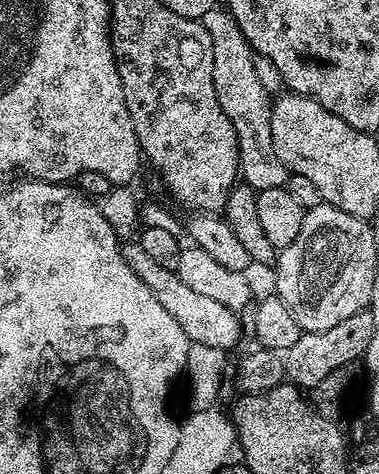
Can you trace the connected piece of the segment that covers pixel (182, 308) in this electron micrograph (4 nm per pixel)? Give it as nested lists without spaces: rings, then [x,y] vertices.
[[[127,244],[122,247],[123,259],[127,262],[128,268],[134,272],[142,282],[151,289],[158,304],[165,308],[169,315],[177,320],[177,324],[184,329],[185,336],[191,343],[211,346],[224,352],[230,351],[241,336],[240,318],[233,310],[217,300],[209,299],[209,296],[200,296],[193,292],[181,281],[178,273],[169,268],[161,268],[161,264],[156,264],[137,244]]]

